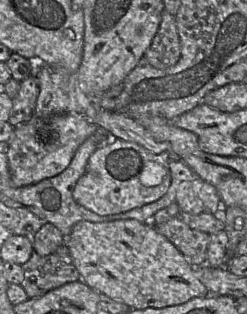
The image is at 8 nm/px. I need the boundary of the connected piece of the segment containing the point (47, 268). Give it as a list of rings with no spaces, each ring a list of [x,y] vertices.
[[[33,252],[29,260],[21,266],[23,280],[20,285],[29,298],[40,297],[68,282],[81,280],[69,253],[39,255]]]

